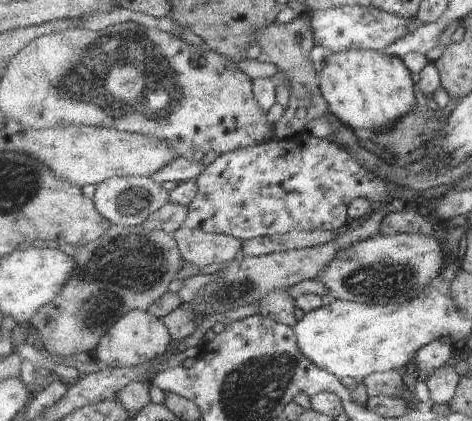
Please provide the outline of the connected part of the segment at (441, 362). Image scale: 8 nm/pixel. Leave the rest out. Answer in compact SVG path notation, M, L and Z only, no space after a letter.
M437 340L419 350L415 358L417 365L416 375L428 379L439 368L443 368L447 362L455 357L455 347L451 340Z

